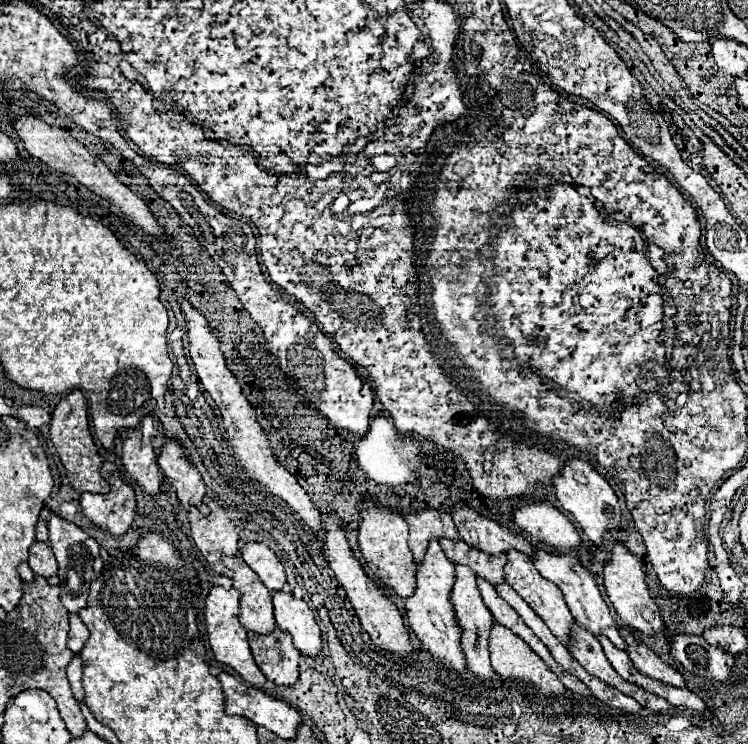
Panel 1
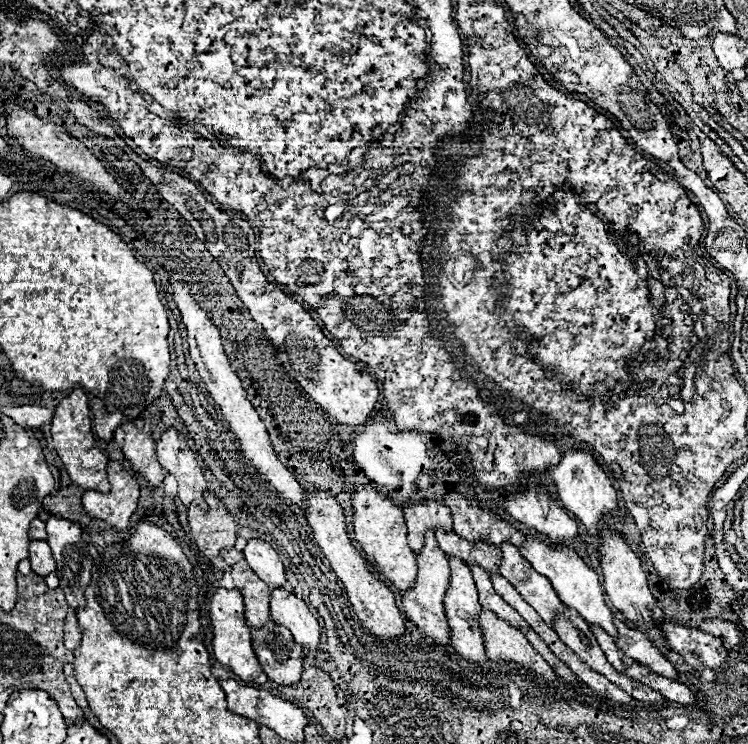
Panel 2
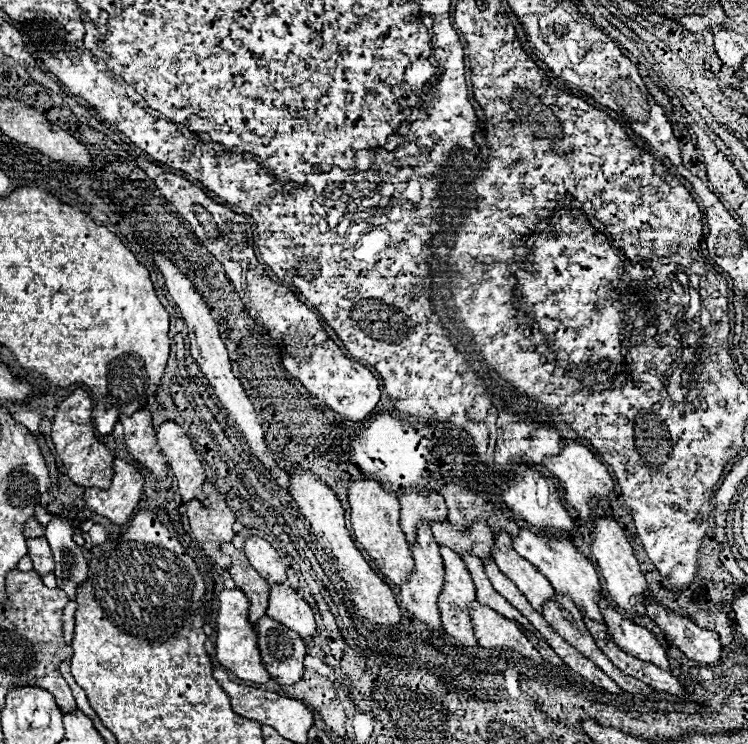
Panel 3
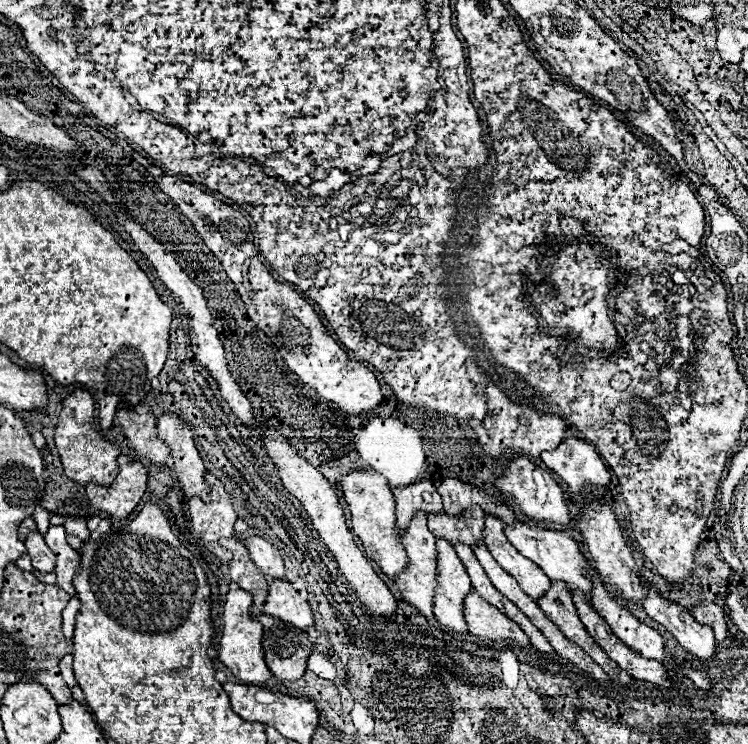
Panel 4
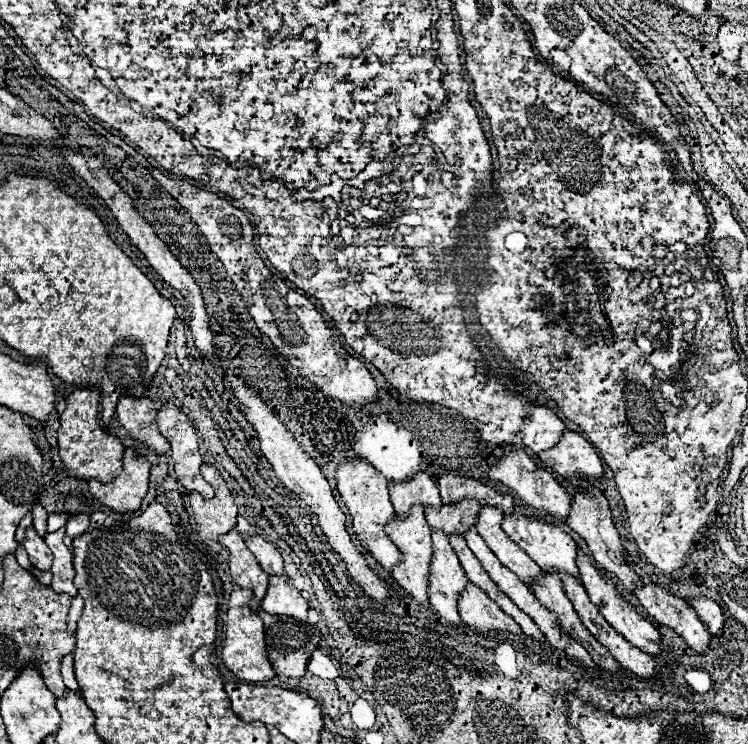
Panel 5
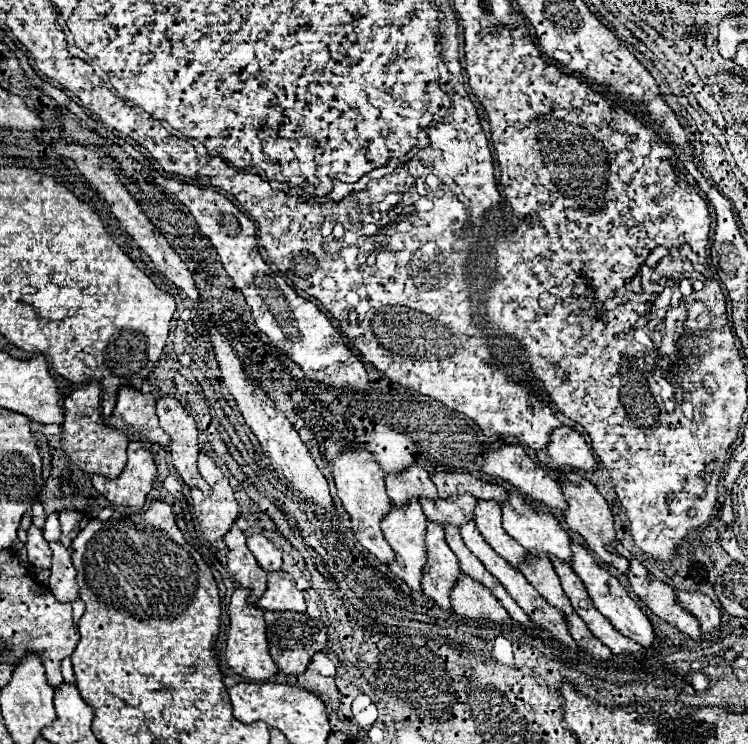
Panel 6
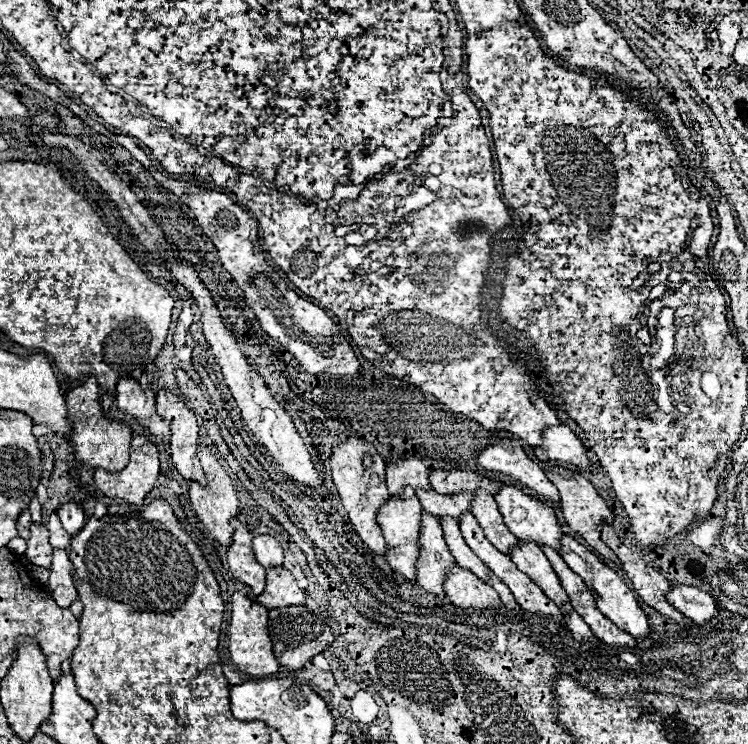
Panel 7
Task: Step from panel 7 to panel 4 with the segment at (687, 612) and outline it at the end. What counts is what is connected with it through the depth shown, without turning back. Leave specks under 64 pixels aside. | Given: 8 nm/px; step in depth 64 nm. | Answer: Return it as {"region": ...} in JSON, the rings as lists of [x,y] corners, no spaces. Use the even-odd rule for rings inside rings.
{"region":[[[700,602],[692,608],[694,618],[700,624],[708,624],[714,630],[714,636],[718,642],[722,642],[726,638],[728,626],[726,626],[726,618],[724,618],[724,610],[720,606],[716,606],[714,602]]]}

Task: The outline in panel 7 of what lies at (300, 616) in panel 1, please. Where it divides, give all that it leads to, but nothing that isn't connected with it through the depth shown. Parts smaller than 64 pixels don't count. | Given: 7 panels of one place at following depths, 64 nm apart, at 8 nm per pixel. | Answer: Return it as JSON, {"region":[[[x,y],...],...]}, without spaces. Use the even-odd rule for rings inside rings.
{"region":[[[266,568],[266,588],[256,602],[266,608],[302,606],[304,590],[298,588],[296,578],[286,568]]]}

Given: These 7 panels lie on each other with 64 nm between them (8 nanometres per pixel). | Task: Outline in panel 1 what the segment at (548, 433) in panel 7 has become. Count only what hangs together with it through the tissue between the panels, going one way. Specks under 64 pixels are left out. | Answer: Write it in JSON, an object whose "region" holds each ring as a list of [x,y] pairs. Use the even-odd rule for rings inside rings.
{"region":[[[570,458],[552,482],[562,508],[576,518],[576,522],[582,526],[582,530],[594,544],[604,546],[604,536],[620,522],[618,498],[606,478],[598,470],[594,470],[594,466],[586,458]]]}

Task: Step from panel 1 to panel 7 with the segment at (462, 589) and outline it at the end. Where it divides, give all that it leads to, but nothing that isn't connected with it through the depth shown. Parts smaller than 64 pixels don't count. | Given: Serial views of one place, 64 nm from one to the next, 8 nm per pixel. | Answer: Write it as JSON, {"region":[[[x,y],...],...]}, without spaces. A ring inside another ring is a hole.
{"region":[[[422,512],[418,540],[420,540],[420,556],[416,564],[416,580],[426,592],[444,596],[442,584],[450,564],[454,564],[454,556],[450,554],[444,542],[442,528],[436,516]]]}

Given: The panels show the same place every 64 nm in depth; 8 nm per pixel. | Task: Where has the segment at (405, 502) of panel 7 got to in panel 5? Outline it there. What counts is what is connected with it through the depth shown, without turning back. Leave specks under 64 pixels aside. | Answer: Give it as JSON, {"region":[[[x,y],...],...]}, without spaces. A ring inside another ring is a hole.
{"region":[[[416,504],[414,510],[408,512],[406,518],[394,516],[388,524],[386,524],[386,534],[390,536],[390,540],[398,546],[402,558],[400,562],[392,568],[392,576],[394,580],[420,604],[428,604],[428,596],[426,596],[426,584],[428,584],[428,570],[430,570],[430,558],[432,558],[432,542],[430,542],[430,528],[426,524],[424,518],[424,508],[420,504]]]}

